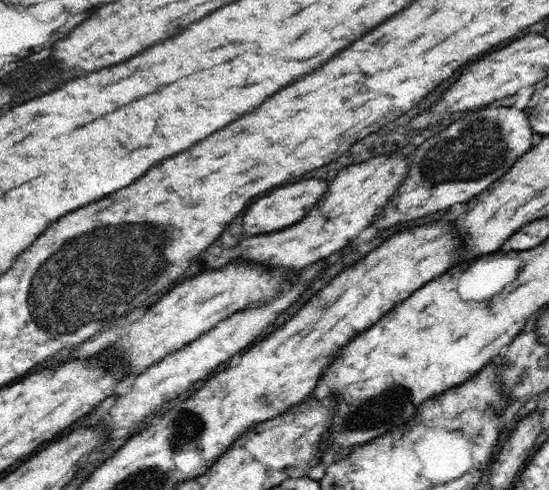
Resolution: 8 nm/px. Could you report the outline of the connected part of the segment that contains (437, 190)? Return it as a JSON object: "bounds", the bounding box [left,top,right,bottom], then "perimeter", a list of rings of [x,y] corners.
{"bounds":[374,106,532,229],"perimeter":[[[514,106],[473,108],[460,114],[442,133],[418,147],[406,183],[394,193],[374,225],[386,229],[402,221],[424,217],[426,213],[442,211],[454,203],[468,202],[502,177],[512,163],[532,147],[532,135],[526,112]]]}

